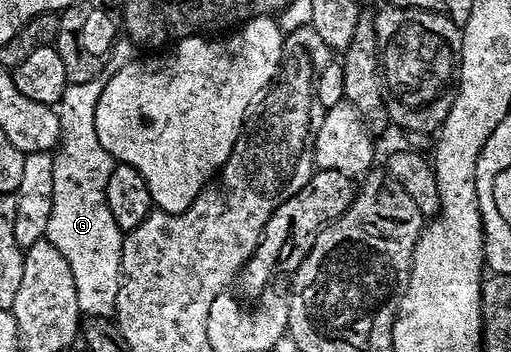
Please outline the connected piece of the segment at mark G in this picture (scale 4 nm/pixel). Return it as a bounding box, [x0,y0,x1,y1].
[45,32,140,318]

